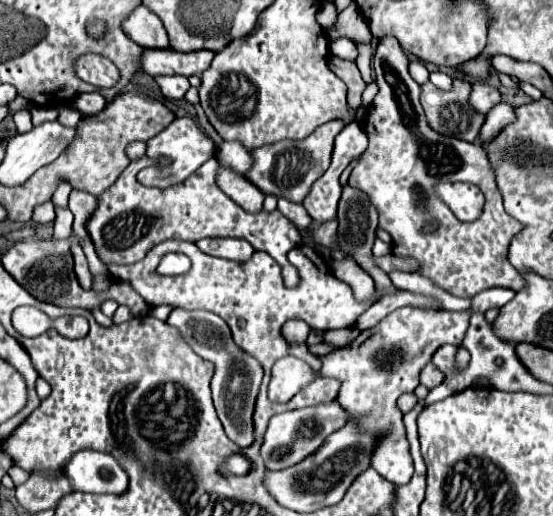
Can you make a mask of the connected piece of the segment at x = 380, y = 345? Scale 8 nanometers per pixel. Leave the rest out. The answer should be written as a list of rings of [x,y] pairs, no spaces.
[[[493,287],[481,291],[472,298],[471,311],[451,312],[451,311],[435,311],[435,309],[421,309],[421,307],[401,307],[397,311],[393,311],[389,317],[385,317],[373,331],[363,331],[353,343],[321,357],[323,367],[321,373],[325,377],[335,377],[341,381],[341,391],[337,395],[341,407],[345,407],[349,411],[349,417],[361,417],[363,419],[363,427],[367,431],[385,431],[385,437],[379,441],[373,459],[371,459],[371,467],[383,475],[383,479],[393,481],[393,485],[407,485],[411,481],[413,475],[413,461],[409,455],[409,443],[405,439],[405,427],[403,427],[403,413],[397,409],[397,399],[403,393],[415,391],[415,387],[419,385],[419,371],[425,367],[425,363],[429,363],[431,355],[445,343],[451,345],[461,345],[465,339],[465,333],[469,329],[470,316],[473,311],[484,312],[492,308],[501,308],[511,299],[515,297],[513,289],[505,289],[505,287]]]

